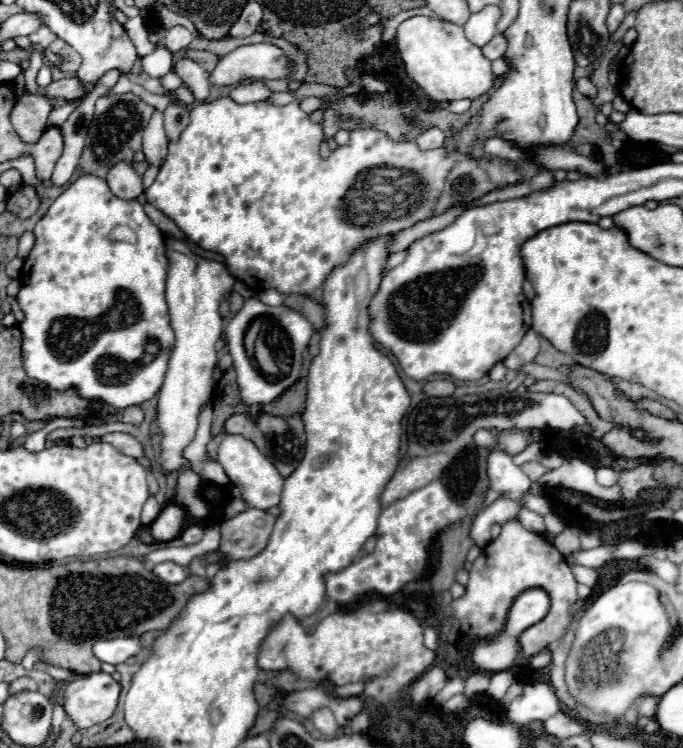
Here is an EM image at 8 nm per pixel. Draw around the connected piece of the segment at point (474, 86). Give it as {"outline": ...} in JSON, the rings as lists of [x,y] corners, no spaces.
{"outline":[[[424,15],[410,17],[396,29],[396,47],[402,61],[406,63],[408,77],[428,95],[432,103],[478,99],[494,85],[490,61],[482,55],[480,47],[472,45],[464,37],[464,29],[454,23],[430,19]]]}

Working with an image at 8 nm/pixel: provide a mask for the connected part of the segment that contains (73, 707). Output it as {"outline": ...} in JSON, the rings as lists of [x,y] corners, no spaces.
{"outline":[[[104,671],[84,673],[64,683],[64,711],[78,729],[104,723],[112,717],[122,685]]]}

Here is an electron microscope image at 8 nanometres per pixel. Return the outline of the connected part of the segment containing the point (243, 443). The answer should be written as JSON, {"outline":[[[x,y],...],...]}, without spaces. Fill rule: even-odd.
{"outline":[[[226,435],[218,447],[218,463],[224,467],[230,483],[242,491],[242,499],[248,503],[248,507],[270,509],[280,503],[284,479],[250,439],[244,439],[242,435]]]}

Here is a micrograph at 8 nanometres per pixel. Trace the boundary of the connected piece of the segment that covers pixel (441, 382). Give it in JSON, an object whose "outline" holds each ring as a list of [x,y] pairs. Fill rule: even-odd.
{"outline":[[[432,379],[432,381],[426,381],[424,385],[424,395],[436,395],[436,397],[448,397],[454,393],[454,383],[448,381],[448,379]]]}

